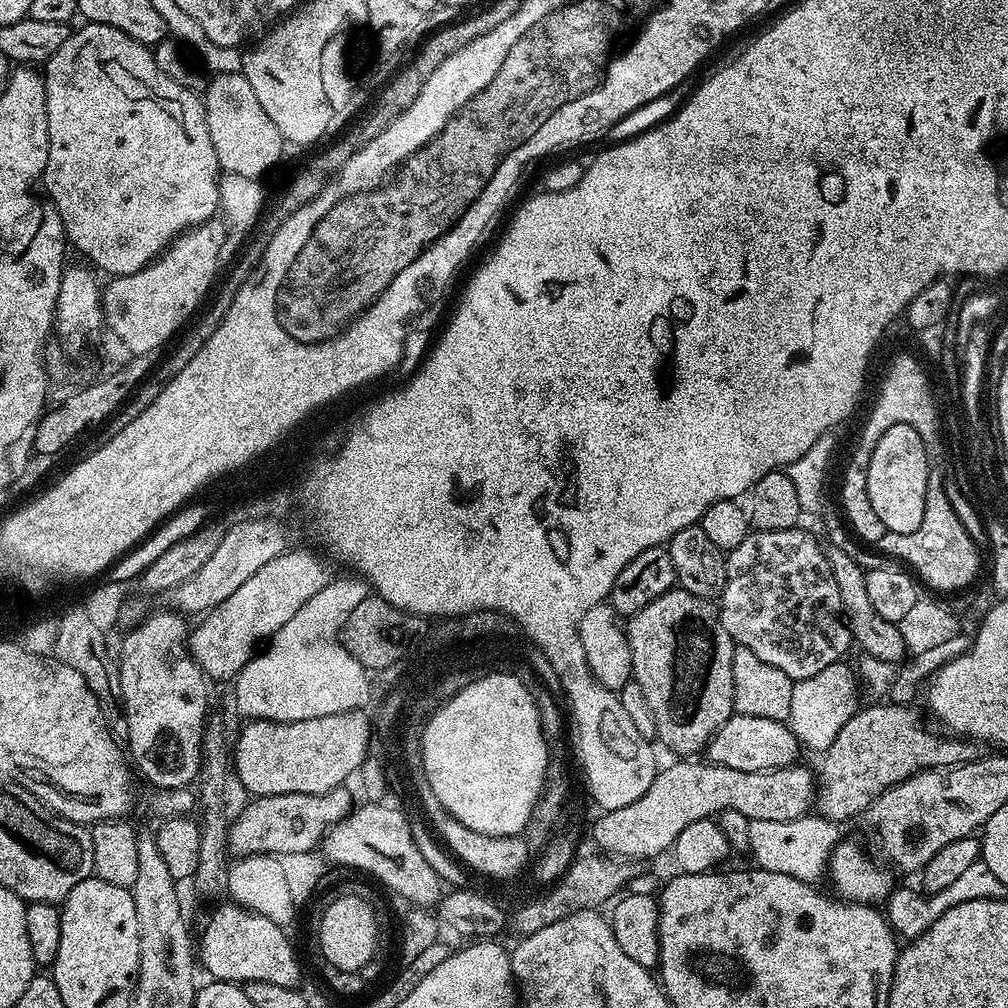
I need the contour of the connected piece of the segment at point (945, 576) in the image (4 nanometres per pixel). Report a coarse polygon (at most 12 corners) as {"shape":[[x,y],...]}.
{"shape":[[926,494],[922,526],[885,531],[878,545],[901,556],[940,592],[966,587],[980,572],[954,502]]}

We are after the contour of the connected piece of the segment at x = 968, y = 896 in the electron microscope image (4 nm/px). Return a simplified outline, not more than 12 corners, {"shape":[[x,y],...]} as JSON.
{"shape":[[981,858],[945,890],[895,887],[884,913],[913,940],[947,909],[999,899],[1006,886]]}

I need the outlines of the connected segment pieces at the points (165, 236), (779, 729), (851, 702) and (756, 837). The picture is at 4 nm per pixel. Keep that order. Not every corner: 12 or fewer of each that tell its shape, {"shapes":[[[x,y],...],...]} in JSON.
{"shapes":[[[84,22],[42,68],[44,184],[101,273],[217,215],[201,97]],[[733,714],[706,749],[713,764],[765,772],[797,763],[785,721]],[[841,662],[797,680],[790,724],[828,751],[858,710],[855,671]],[[819,814],[751,820],[757,867],[814,884],[842,836]]]}

